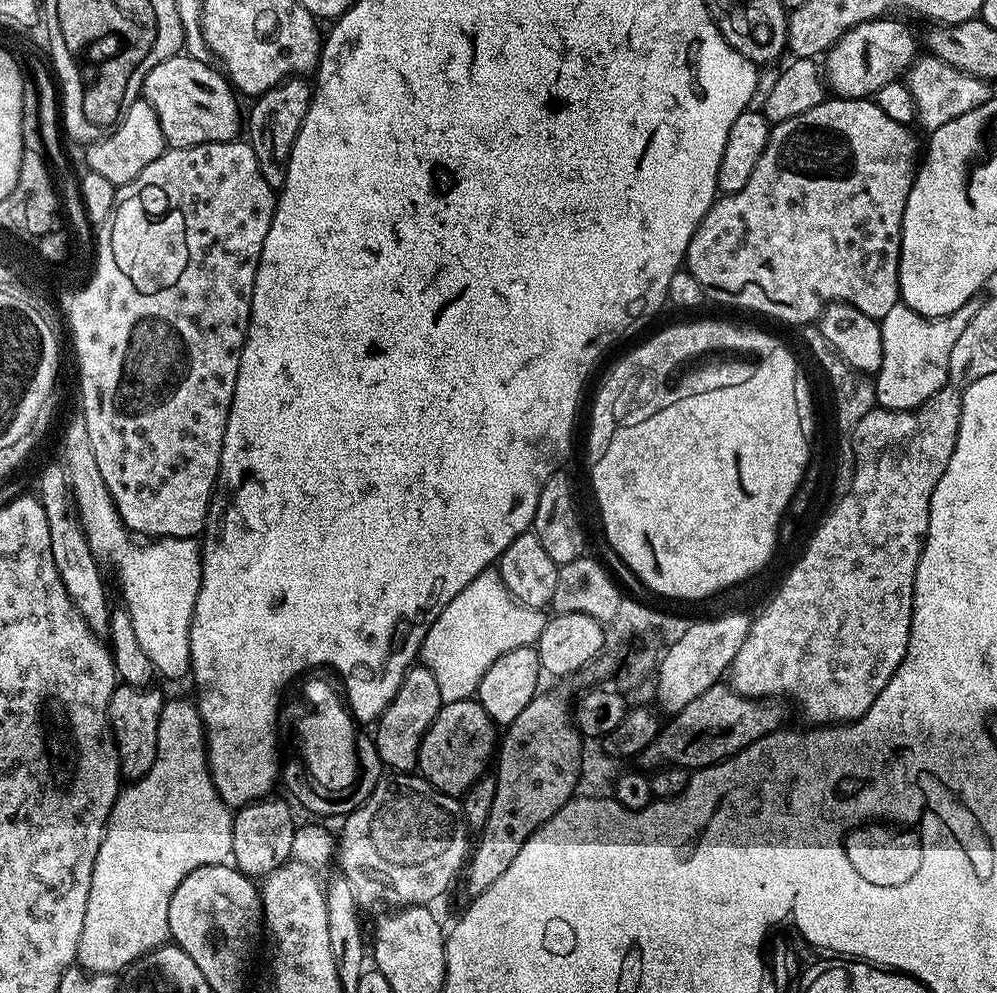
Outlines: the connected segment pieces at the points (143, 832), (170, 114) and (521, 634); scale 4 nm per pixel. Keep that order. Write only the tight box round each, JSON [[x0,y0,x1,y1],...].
[[76,699,234,974],[142,54,242,148],[419,571,546,704]]

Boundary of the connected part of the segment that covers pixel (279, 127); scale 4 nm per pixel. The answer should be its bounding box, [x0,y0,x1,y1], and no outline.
[246,78,312,190]

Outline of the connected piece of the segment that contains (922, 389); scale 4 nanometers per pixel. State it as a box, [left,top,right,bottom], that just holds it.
[874,299,980,411]

